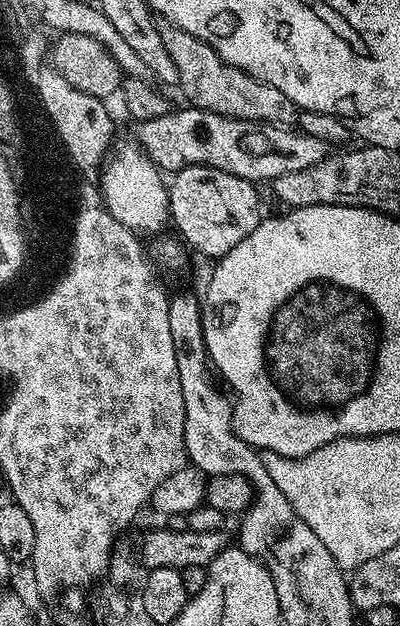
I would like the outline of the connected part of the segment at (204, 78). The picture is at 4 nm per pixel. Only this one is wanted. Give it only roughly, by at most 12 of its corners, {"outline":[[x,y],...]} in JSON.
{"outline":[[155,16],[193,108],[241,121],[296,119],[284,91]]}

